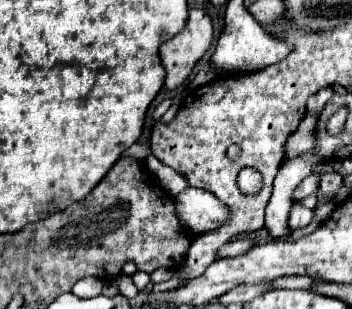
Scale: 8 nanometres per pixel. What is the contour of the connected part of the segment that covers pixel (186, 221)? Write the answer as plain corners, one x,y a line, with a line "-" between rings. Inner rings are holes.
187,187
183,193
175,197
177,219
191,233
201,233
201,229
213,229
221,217
225,217
227,209
217,201
213,193
205,189

